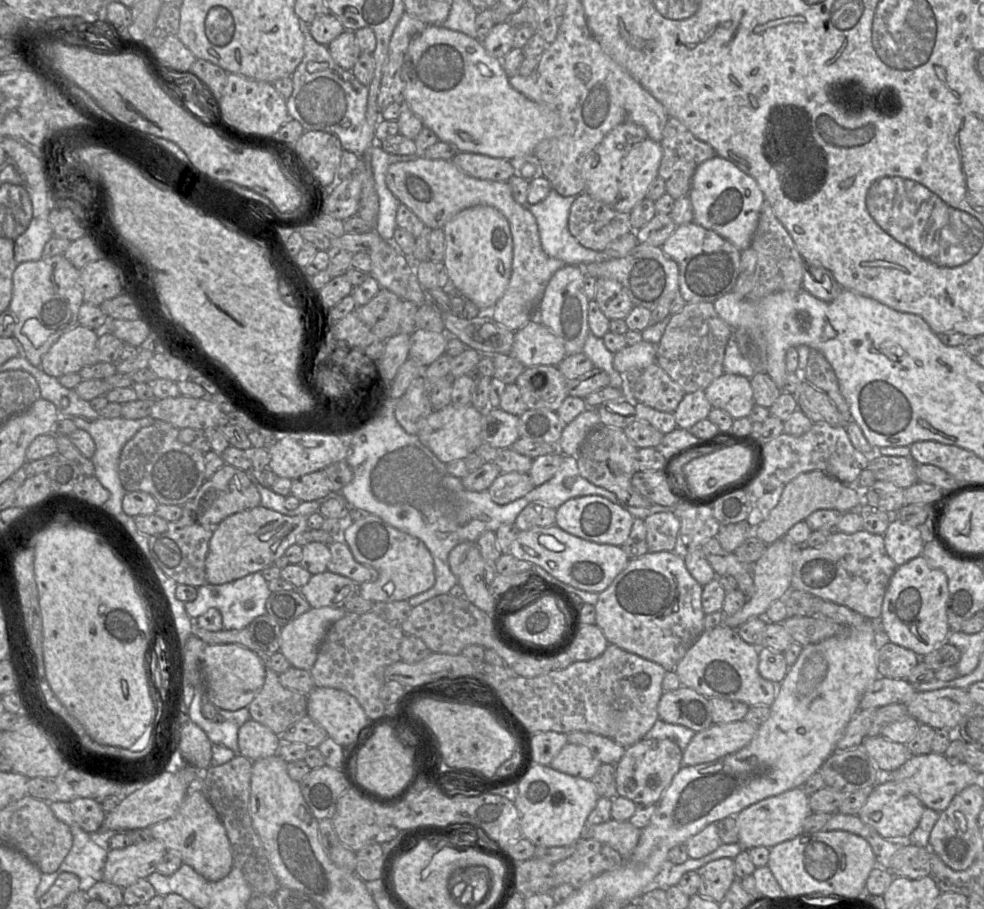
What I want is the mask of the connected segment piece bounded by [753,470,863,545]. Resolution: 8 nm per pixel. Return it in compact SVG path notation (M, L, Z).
M813 470L799 474L784 488L778 504L768 517L754 528L753 534L767 545L782 539L796 523L805 520L819 509L835 509L840 512L858 510L863 502L863 493L854 485L848 485L820 471Z

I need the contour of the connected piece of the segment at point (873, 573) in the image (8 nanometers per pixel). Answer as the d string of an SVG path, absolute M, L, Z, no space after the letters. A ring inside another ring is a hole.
M864 529L855 533L835 530L821 546L796 549L791 587L847 606L871 621L879 621L887 586L897 567L886 551L883 535Z

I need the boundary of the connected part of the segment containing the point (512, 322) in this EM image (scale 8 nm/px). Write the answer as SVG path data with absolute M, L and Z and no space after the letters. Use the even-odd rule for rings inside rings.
M423 156L391 164L385 181L399 202L407 206L430 229L443 229L456 214L477 205L491 206L500 211L509 223L513 240L512 272L506 291L489 312L496 322L513 332L533 318L551 277L566 264L544 252L535 217L514 200L507 181L474 178L459 170L451 160L431 160Z

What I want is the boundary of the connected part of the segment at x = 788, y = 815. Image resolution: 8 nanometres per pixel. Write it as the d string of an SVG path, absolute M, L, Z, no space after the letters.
M798 787L767 797L743 809L735 816L738 843L744 850L758 846L771 848L803 833L804 821L812 813L809 796L801 787Z

